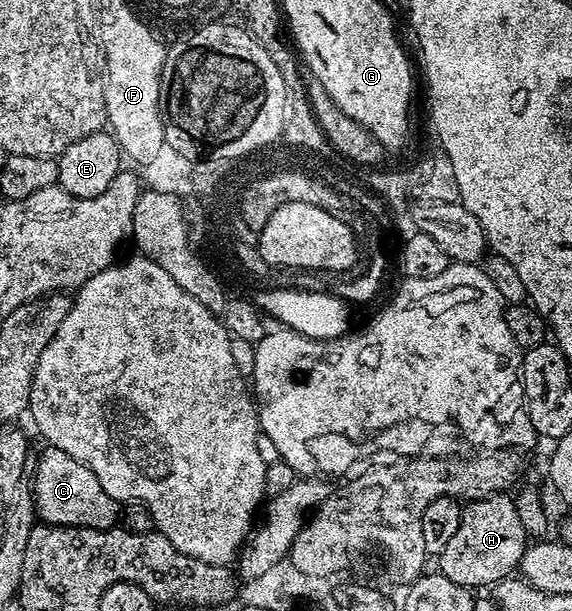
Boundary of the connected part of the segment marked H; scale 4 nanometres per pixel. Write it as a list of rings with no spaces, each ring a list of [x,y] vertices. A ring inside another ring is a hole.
[[[496,493],[487,495],[483,499],[468,502],[463,507],[463,520],[461,525],[457,525],[457,533],[453,533],[449,545],[437,556],[438,574],[449,577],[457,585],[468,589],[475,587],[494,588],[496,583],[516,574],[519,562],[523,559],[523,554],[527,552],[529,537],[525,533],[525,525],[521,525],[521,517],[517,517],[517,505],[514,498],[507,493]]]

